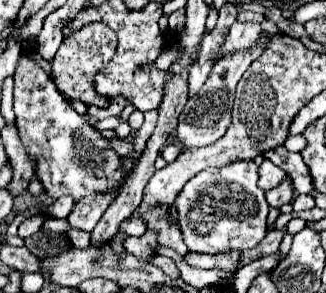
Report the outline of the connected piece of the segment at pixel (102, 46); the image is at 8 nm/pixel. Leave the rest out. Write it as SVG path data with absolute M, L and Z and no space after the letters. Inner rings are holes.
M91 22L83 30L67 36L67 40L63 40L63 44L59 46L55 60L51 62L57 90L63 92L65 96L81 100L85 104L95 104L95 106L107 108L109 100L103 100L103 96L99 96L91 88L91 76L95 76L95 72L99 68L103 68L103 64L107 64L107 60L111 60L111 56L115 54L115 48L117 48L115 32L107 24L101 24L101 22Z

